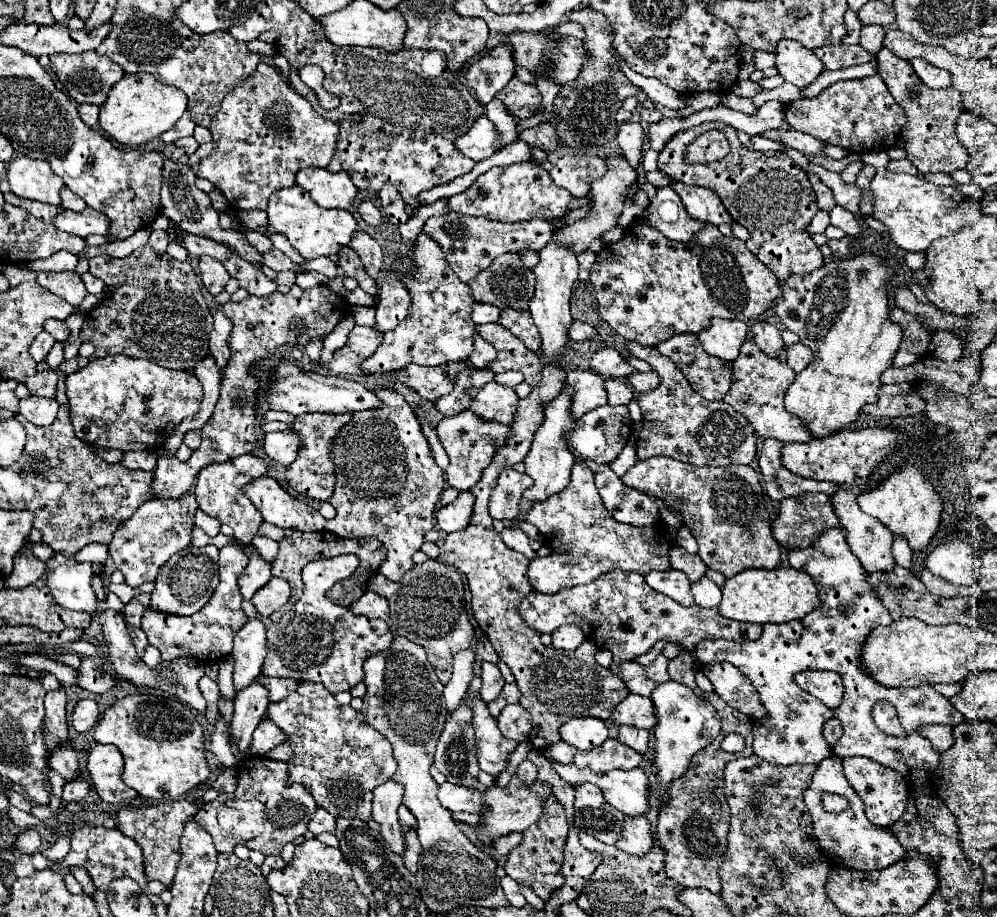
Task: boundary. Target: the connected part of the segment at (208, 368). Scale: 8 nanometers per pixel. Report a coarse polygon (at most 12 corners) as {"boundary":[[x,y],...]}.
{"boundary":[[206,356],[194,374],[204,386],[198,416],[184,420],[164,448],[174,454],[188,430],[202,428],[220,392],[220,368]]}

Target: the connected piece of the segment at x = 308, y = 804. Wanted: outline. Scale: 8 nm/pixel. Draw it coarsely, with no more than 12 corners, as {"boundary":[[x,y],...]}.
{"boundary":[[246,756],[227,798],[266,806],[266,830],[244,842],[276,856],[304,836],[316,802],[286,762]]}

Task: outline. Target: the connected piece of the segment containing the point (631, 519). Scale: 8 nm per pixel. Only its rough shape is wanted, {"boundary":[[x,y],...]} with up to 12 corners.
{"boundary":[[584,462],[618,522],[660,524],[658,506],[608,464]]}

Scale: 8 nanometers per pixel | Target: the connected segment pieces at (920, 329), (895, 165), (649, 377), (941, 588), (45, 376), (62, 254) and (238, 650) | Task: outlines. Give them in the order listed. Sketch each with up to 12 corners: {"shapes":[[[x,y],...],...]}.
{"shapes":[[[896,308],[890,318],[904,332],[894,366],[926,354],[934,332],[920,316]],[[890,160],[890,172],[916,174],[910,160]],[[634,372],[628,382],[636,392],[650,392],[660,386],[660,376]],[[928,568],[920,580],[942,598],[980,594],[978,588],[958,586],[934,576]],[[40,370],[24,384],[34,396],[54,398],[58,374]],[[60,250],[24,266],[34,272],[74,270],[78,256]],[[250,618],[234,636],[234,688],[262,672],[266,626]]]}

